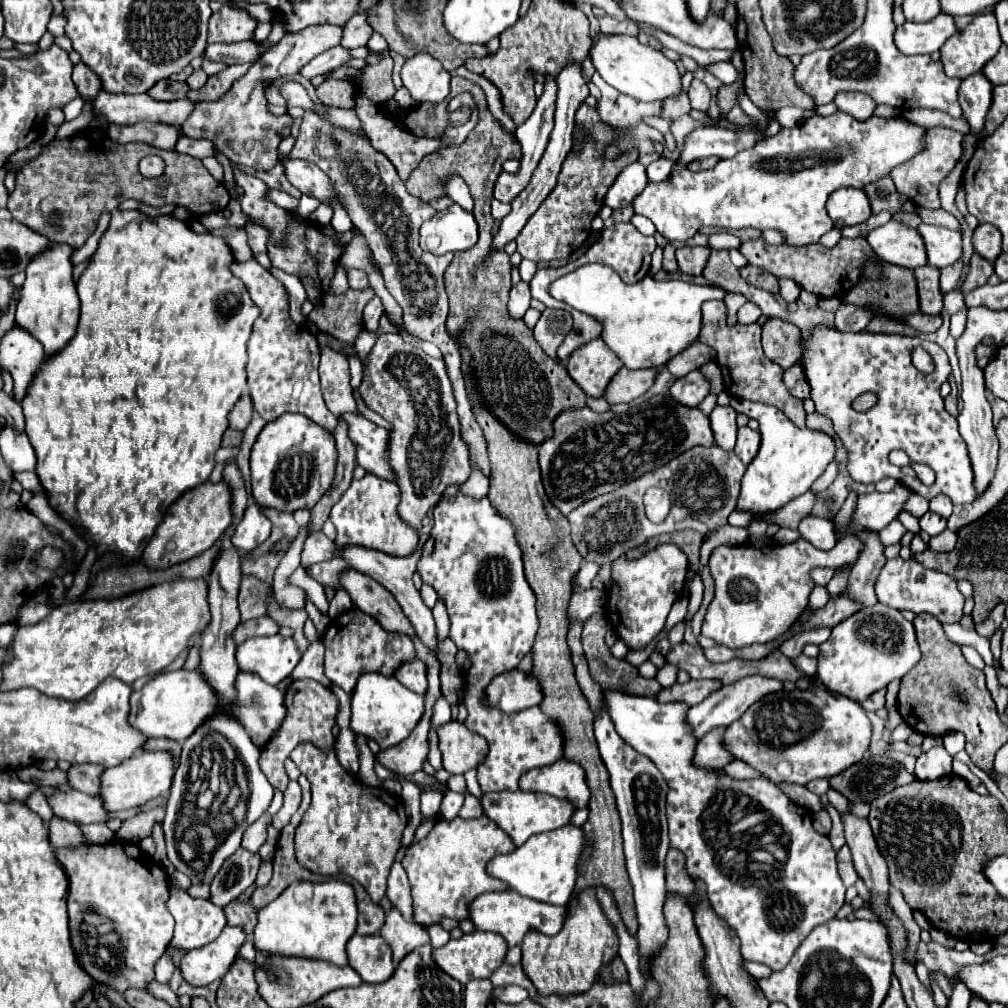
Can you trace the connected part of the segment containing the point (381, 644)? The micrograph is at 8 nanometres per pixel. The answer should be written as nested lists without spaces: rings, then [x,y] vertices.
[[[352,607],[346,613],[338,615],[322,635],[322,643],[326,647],[324,673],[334,685],[342,687],[348,695],[352,693],[362,673],[376,671],[382,675],[394,675],[394,671],[404,661],[412,661],[416,657],[414,643],[410,643],[410,639],[406,639],[404,635],[390,635],[382,629],[376,619],[370,619],[370,615],[358,611],[358,607]]]

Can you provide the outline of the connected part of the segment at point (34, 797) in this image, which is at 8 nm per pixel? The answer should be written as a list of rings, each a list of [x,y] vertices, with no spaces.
[[[34,791],[34,793],[24,801],[24,805],[26,805],[30,811],[34,811],[36,815],[40,815],[46,825],[48,825],[48,821],[52,819],[52,809],[50,809],[50,805],[46,803],[46,795],[42,795],[40,791]]]

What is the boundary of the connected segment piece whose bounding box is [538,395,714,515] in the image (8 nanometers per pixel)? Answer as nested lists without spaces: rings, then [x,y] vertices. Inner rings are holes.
[[[654,395],[624,417],[614,413],[594,413],[588,407],[564,411],[554,421],[554,435],[538,447],[538,461],[550,503],[562,515],[568,515],[586,499],[610,493],[614,487],[668,463],[664,461],[666,453],[668,457],[672,453],[680,455],[696,445],[714,445],[710,419],[700,409],[684,407],[668,395]]]

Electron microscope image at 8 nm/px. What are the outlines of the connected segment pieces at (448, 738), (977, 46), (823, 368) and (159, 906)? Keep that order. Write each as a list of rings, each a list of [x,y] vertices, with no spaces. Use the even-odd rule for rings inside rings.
[[[450,721],[446,725],[440,725],[436,733],[446,771],[454,775],[464,775],[468,769],[478,767],[486,759],[486,739],[470,731],[464,723]]]
[[[982,13],[976,15],[964,29],[956,31],[950,41],[946,41],[940,49],[942,53],[942,63],[944,63],[944,71],[948,77],[958,77],[958,79],[966,79],[968,75],[974,75],[978,71],[982,71],[982,67],[998,53],[1002,45],[1000,33],[998,33],[998,25],[994,19],[994,13]]]
[[[816,327],[808,339],[800,341],[800,347],[802,347],[800,365],[812,389],[812,401],[816,405],[816,413],[828,417],[834,423],[834,431],[842,439],[842,445],[848,451],[848,473],[856,483],[868,485],[868,483],[878,483],[884,477],[894,477],[910,491],[922,495],[928,501],[940,493],[946,495],[952,501],[952,505],[966,505],[974,501],[974,489],[970,487],[970,475],[972,475],[970,457],[966,455],[966,445],[962,443],[962,437],[958,435],[958,423],[944,409],[944,399],[940,397],[940,385],[946,382],[950,375],[950,363],[942,347],[922,337],[882,335],[882,333],[840,333],[830,327]],[[918,346],[926,349],[934,359],[935,369],[929,375],[924,375],[912,365],[910,351]],[[868,391],[878,397],[876,405],[864,413],[854,411],[852,401]],[[892,449],[902,449],[910,457],[910,461],[932,467],[936,471],[934,485],[926,487],[916,477],[912,467],[894,467],[888,461],[888,453]]]
[[[112,841],[104,845],[84,845],[76,851],[58,849],[58,861],[68,877],[68,915],[70,935],[78,957],[78,963],[100,983],[124,993],[130,987],[144,989],[154,979],[154,965],[166,951],[172,931],[174,917],[166,911],[166,873],[160,865],[150,865],[150,859],[140,851],[138,845]]]

